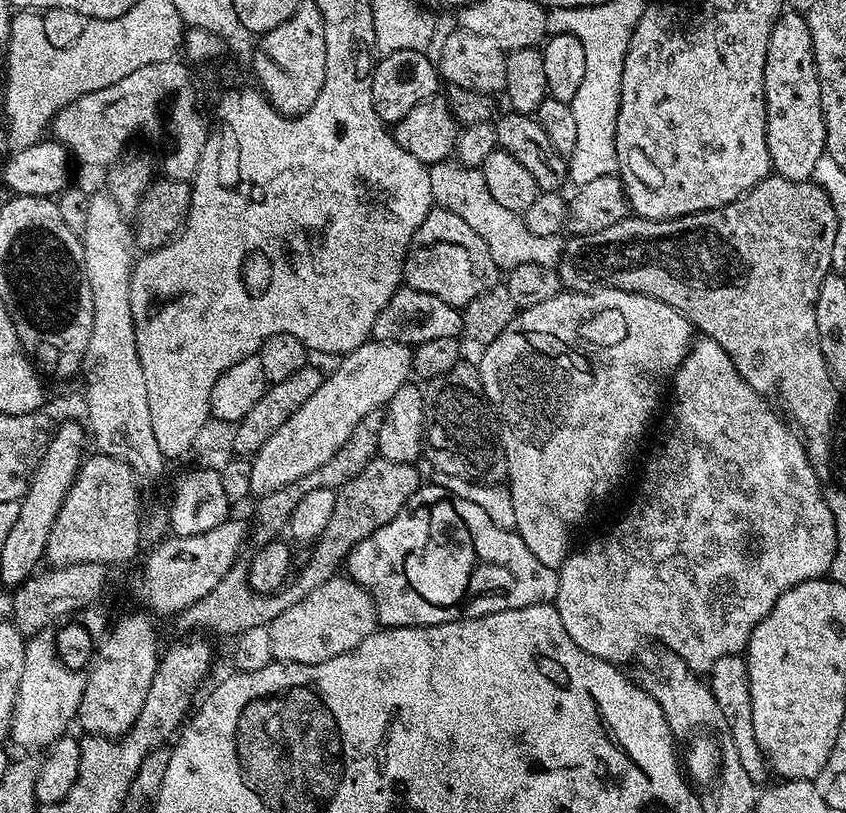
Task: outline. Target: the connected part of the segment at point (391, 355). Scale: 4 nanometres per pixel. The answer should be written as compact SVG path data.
M373 339L358 346L353 352L347 353L341 359L344 361L332 373L328 372L323 377L318 390L314 391L314 394L307 398L294 414L290 414L282 426L270 434L265 445L258 450L255 456L251 457L249 467L251 495L259 498L282 490L288 484L310 474L311 471L318 470L324 462L329 461L341 449L343 442L353 433L354 426L357 426L362 418L383 409L388 400L394 398L396 391L403 384L409 383L412 376L412 354L413 349L409 345Z

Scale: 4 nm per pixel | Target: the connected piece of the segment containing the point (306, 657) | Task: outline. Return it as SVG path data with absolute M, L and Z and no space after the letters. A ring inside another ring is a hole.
M336 574L331 580L323 582L322 586L311 590L302 602L296 603L290 610L283 611L267 627L270 650L277 661L286 664L321 664L358 647L371 632L377 631L378 621L372 595L347 575Z

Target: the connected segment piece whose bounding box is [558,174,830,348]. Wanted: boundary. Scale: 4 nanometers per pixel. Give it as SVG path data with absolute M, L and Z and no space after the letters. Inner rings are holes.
M772 174L767 178L760 181L754 187L747 189L738 199L730 201L728 204L723 204L721 208L707 208L705 212L691 212L688 216L680 216L677 220L644 220L641 216L635 214L629 215L627 218L614 222L614 226L606 226L606 230L598 230L594 234L586 234L585 236L572 236L571 238L565 239L563 241L560 258L558 261L558 269L560 268L560 280L565 289L570 292L595 292L598 288L613 288L614 290L620 290L622 292L637 292L639 296L649 296L654 298L658 302L666 302L666 306L670 306L674 310L678 310L678 314L682 314L688 319L689 325L693 329L696 328L703 334L707 339L718 342L719 345L726 344L726 342L750 342L748 346L756 346L756 340L802 340L804 336L804 323L809 320L810 312L810 288L808 292L808 283L812 280L812 275L816 272L816 251L820 248L820 239L824 236L824 227L828 224L828 208L830 212L830 201L828 198L828 193L824 191L823 188L817 186L812 182L805 182L802 180L787 180L781 176ZM742 264L746 264L746 277L742 280L734 283L734 280L738 280L742 276Z

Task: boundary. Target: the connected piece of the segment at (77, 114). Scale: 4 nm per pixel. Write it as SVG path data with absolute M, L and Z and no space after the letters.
M171 59L152 63L138 68L126 78L111 87L112 101L108 104L107 91L95 92L83 100L69 104L63 108L50 124L50 132L57 144L63 144L73 157L76 156L88 168L107 170L123 157L123 150L132 136L146 125L149 116L155 112L154 104L168 99L168 88L152 88L152 72L156 68L185 68L179 59Z

